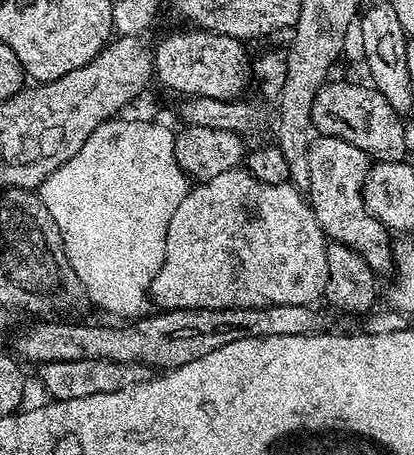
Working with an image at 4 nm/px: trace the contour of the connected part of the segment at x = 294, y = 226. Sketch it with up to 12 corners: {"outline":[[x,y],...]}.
{"outline":[[246,168],[187,189],[163,311],[308,306],[328,239]]}

